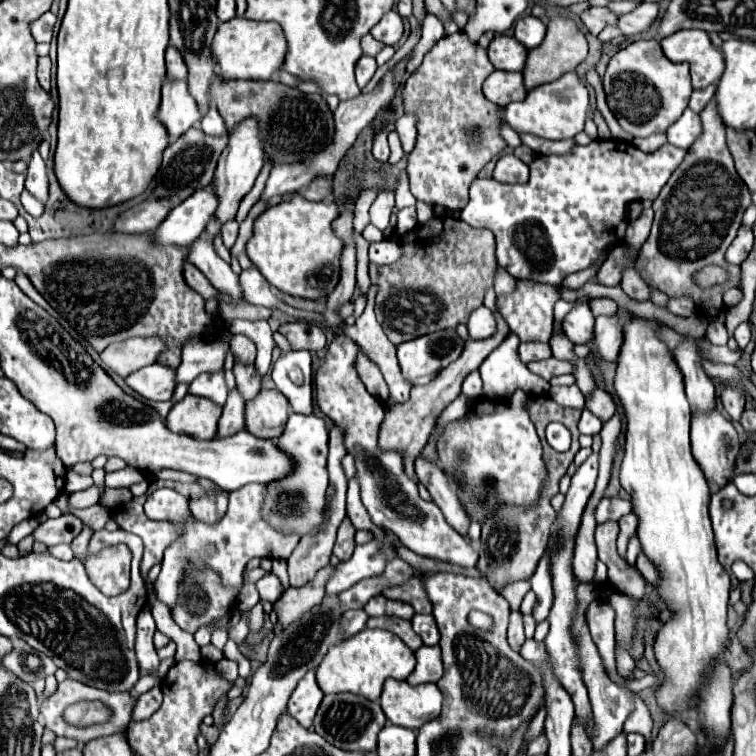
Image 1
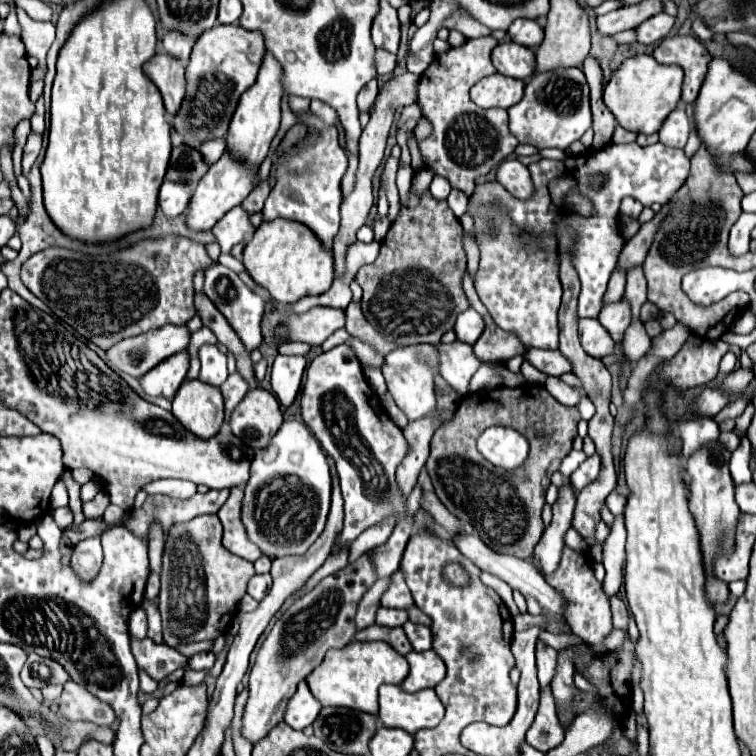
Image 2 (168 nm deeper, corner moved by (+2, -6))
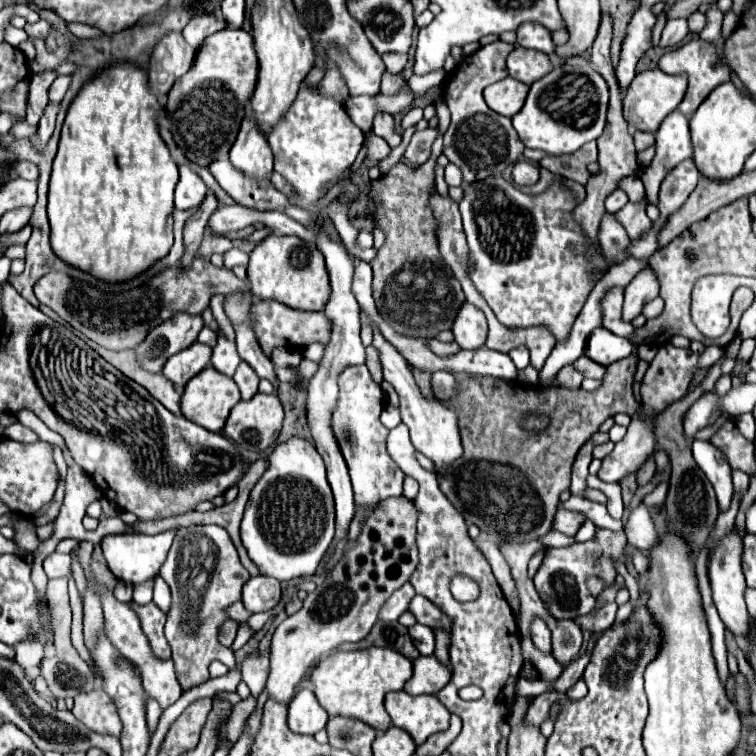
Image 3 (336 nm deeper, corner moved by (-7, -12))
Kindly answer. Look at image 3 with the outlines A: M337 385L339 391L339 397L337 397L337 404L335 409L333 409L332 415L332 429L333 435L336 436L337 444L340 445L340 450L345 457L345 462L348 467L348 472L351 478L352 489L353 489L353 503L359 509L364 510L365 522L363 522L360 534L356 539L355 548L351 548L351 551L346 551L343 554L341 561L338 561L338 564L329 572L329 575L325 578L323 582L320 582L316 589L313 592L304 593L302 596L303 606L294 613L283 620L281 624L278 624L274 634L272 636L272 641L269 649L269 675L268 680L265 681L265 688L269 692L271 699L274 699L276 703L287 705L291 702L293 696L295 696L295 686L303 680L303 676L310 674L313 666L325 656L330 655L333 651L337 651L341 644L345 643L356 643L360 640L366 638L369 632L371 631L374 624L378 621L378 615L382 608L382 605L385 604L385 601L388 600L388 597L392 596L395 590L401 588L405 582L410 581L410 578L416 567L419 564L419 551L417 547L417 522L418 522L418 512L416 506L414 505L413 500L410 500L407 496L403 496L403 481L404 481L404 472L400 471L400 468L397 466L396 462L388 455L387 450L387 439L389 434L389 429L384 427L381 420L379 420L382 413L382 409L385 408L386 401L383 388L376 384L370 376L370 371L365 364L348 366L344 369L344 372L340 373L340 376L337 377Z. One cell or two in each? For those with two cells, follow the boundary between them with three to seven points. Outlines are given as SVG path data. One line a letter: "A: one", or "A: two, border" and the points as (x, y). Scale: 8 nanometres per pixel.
A: two, border (402, 495), (385, 498), (366, 520)

